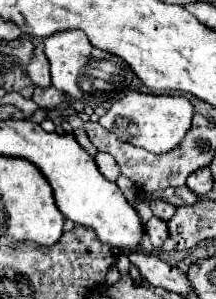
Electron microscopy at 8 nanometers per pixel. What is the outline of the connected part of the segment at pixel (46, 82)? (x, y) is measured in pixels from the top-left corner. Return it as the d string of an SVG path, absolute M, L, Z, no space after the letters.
M35 52L29 66L27 66L27 74L33 80L35 86L39 88L47 88L51 86L51 76L49 76L49 66L47 66L47 58L43 52Z

